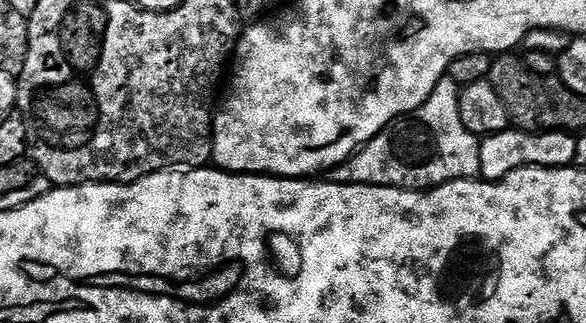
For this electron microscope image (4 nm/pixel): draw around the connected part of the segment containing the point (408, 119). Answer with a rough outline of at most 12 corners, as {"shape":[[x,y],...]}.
{"shape":[[441,81],[328,180],[424,191],[481,172]]}

